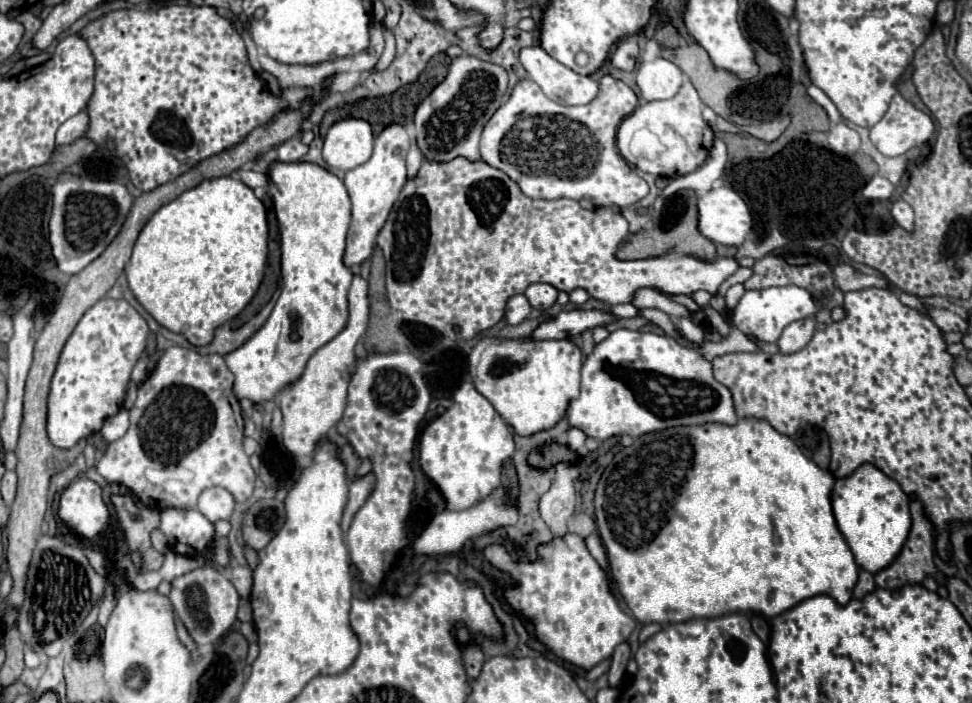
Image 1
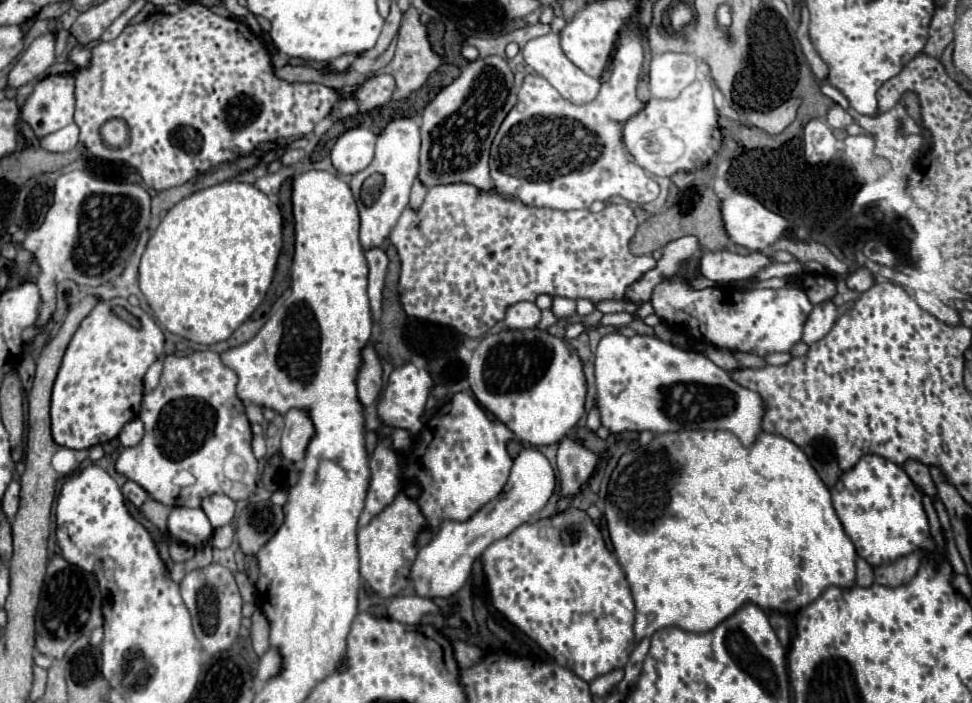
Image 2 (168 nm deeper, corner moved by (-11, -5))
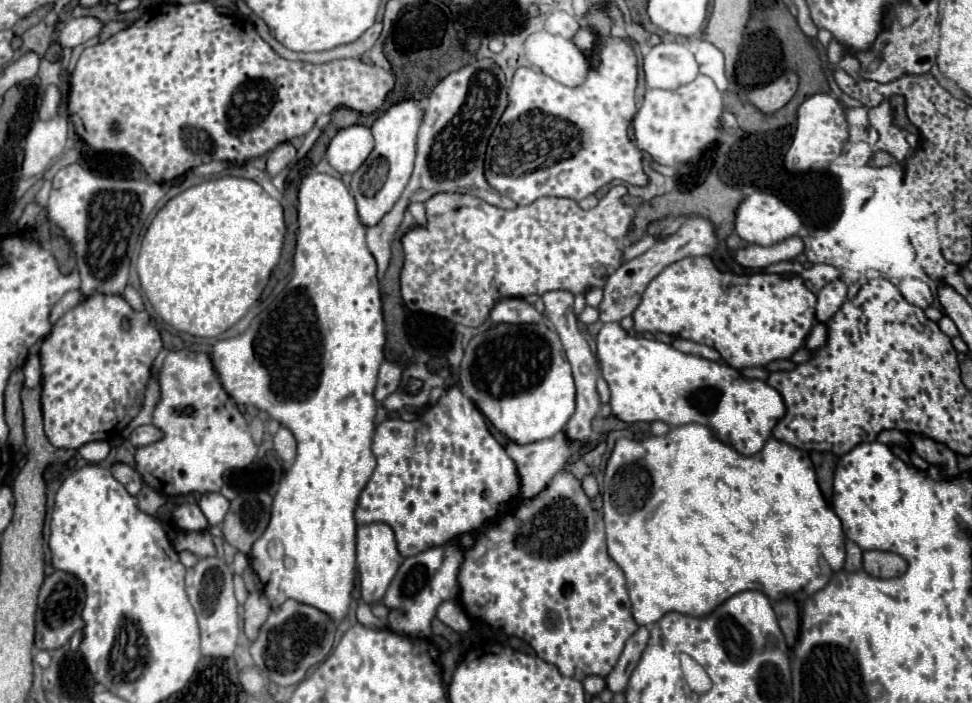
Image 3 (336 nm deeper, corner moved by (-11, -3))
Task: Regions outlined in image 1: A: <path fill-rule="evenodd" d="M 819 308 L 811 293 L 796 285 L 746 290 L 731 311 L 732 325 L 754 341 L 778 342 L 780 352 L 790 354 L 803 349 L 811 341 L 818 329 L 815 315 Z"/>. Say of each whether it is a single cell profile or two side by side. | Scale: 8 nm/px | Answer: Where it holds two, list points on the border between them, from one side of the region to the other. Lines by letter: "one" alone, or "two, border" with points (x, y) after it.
A: two, border (814, 317), (807, 316), (794, 320), (781, 332), (778, 341)

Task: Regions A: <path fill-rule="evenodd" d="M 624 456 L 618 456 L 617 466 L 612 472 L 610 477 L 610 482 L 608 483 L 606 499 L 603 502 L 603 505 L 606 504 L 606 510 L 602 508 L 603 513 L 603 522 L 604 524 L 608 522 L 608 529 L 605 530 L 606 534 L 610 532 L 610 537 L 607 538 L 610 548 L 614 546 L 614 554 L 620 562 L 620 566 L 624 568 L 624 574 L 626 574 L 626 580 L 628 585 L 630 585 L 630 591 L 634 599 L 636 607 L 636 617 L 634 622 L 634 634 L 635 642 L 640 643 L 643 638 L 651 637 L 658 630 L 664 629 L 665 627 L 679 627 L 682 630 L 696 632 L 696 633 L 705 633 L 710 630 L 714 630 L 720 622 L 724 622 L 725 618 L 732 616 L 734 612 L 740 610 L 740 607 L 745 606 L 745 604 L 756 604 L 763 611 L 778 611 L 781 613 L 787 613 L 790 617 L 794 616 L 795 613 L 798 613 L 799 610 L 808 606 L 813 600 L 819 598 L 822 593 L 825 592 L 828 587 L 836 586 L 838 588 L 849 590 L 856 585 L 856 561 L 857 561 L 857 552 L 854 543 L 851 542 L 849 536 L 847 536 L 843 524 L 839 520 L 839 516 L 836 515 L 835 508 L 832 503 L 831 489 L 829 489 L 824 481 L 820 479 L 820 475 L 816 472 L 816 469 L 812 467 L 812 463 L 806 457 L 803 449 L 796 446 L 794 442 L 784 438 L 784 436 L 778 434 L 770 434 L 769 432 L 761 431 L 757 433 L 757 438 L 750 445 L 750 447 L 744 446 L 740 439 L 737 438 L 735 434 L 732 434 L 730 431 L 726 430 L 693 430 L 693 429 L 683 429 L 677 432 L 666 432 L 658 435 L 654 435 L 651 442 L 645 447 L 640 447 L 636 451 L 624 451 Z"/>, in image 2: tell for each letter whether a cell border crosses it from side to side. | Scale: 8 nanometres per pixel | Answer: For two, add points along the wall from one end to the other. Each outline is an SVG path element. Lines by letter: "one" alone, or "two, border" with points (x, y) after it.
A: one

